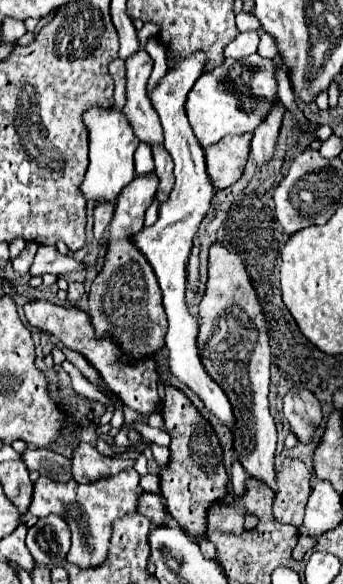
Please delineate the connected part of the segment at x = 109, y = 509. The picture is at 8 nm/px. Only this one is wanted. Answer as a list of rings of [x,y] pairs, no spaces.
[[[133,468],[123,470],[119,476],[103,478],[93,484],[79,484],[75,480],[71,482],[53,482],[47,476],[41,476],[35,482],[33,490],[33,502],[29,506],[29,512],[33,516],[65,516],[69,528],[71,528],[71,550],[67,554],[67,562],[75,564],[77,568],[97,568],[107,560],[107,552],[111,546],[111,528],[113,522],[119,520],[119,516],[127,516],[137,512],[139,494],[143,494],[143,488],[139,484],[139,474]]]

